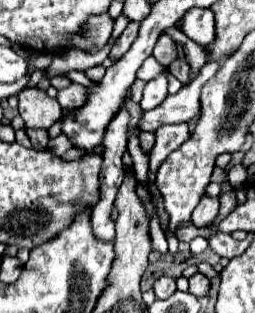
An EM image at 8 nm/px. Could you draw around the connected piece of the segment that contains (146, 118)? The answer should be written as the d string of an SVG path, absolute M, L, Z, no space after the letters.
M208 62L192 84L184 86L178 94L168 96L158 108L148 110L140 116L138 128L142 132L156 132L164 124L180 124L198 116L200 112L200 90L218 72L220 62Z

